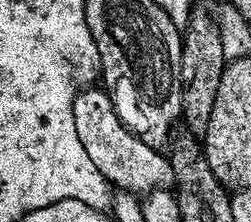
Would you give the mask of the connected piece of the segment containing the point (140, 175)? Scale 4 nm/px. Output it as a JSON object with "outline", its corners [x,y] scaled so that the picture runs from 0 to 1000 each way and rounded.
{"outline":[[[410,392],[351,396],[339,414],[307,410],[287,459],[287,509],[295,514],[295,577],[311,622],[327,622],[327,658],[343,658],[343,694],[359,694],[359,730],[390,748],[390,766],[426,802],[434,833],[538,874],[586,874],[625,838],[669,838],[689,824],[681,716],[649,680],[582,658],[582,640],[554,631],[486,554],[454,495],[446,437]]]}

